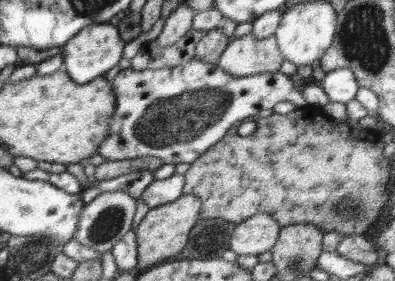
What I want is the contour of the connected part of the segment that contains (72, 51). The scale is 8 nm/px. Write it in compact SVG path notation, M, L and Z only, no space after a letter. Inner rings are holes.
M99 23L86 26L80 30L67 44L61 47L63 60L62 68L68 71L73 82L85 84L97 77L103 77L119 60L121 60L126 42L121 40L115 23Z

